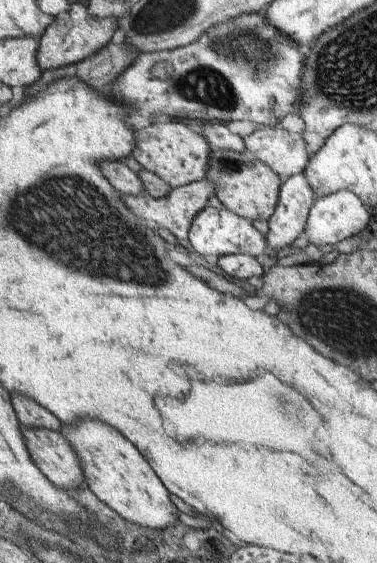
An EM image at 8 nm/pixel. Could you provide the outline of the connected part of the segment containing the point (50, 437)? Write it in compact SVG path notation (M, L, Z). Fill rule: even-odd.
M21 424L20 429L35 466L47 479L63 490L85 485L77 453L59 431Z

